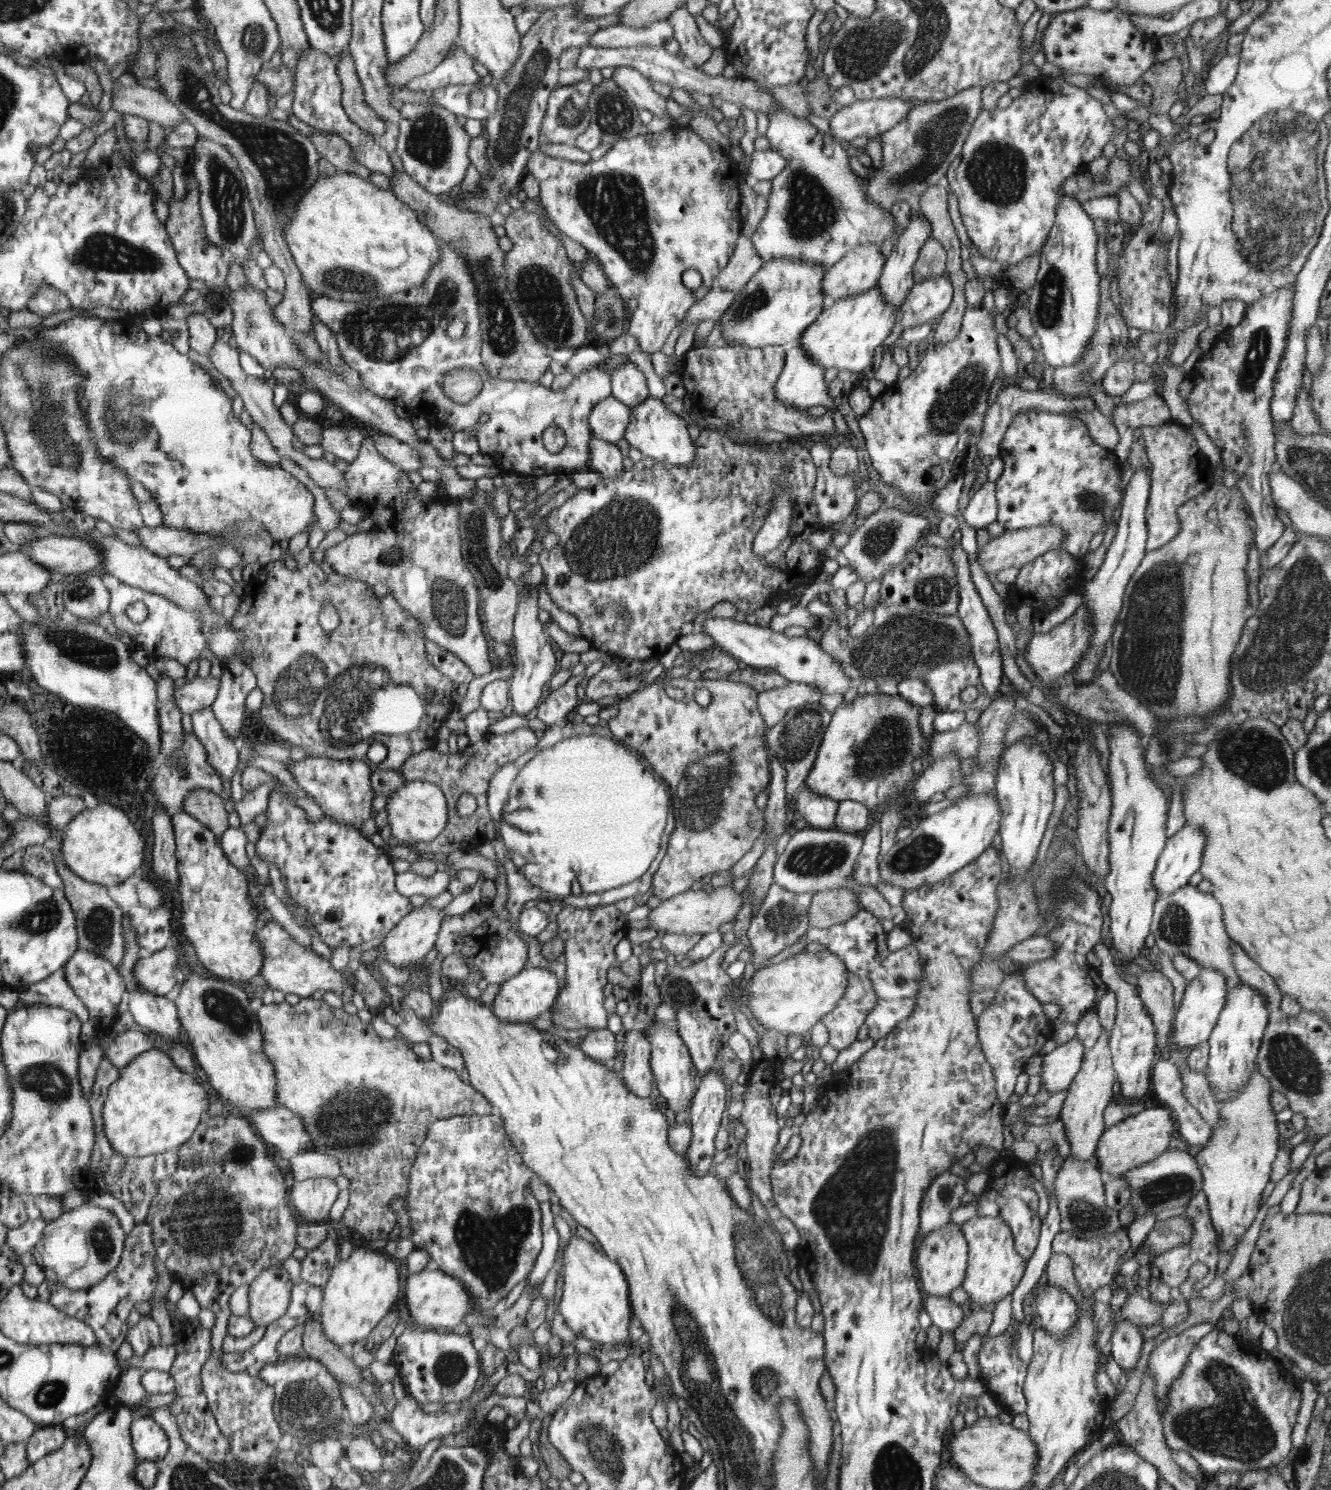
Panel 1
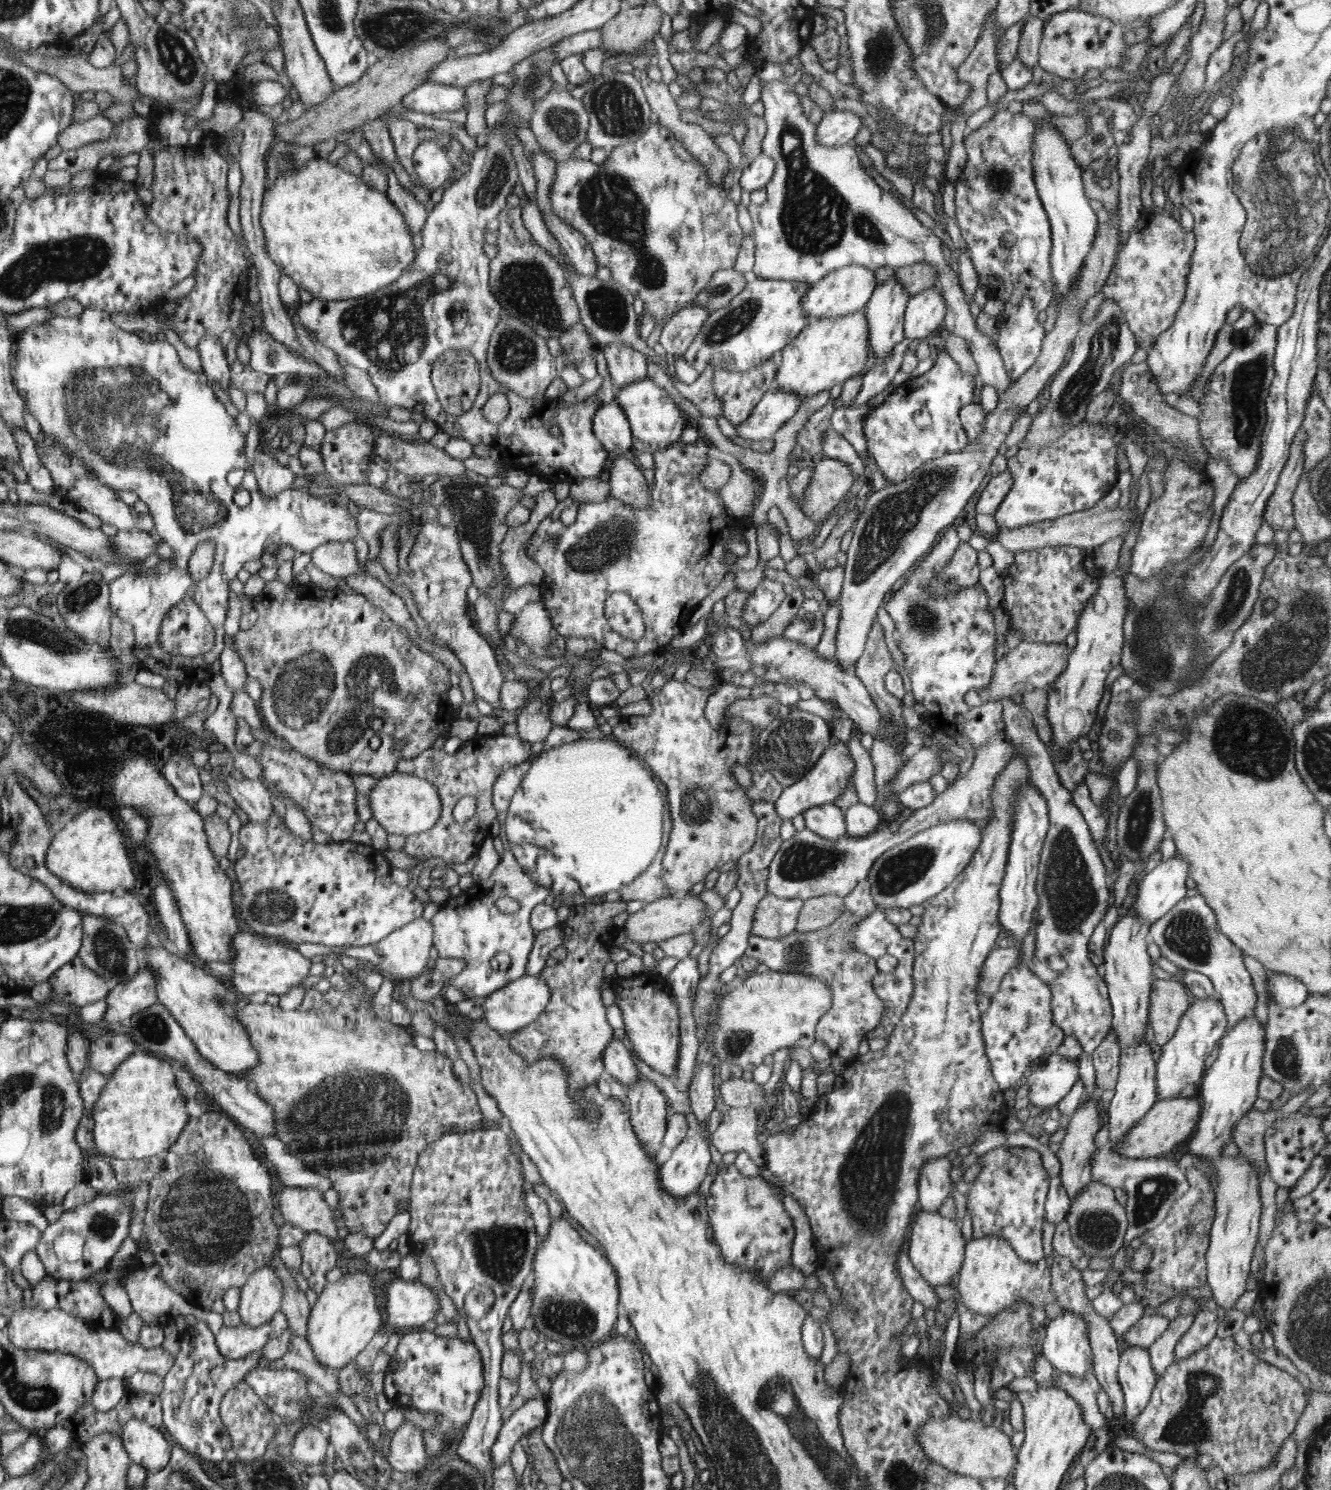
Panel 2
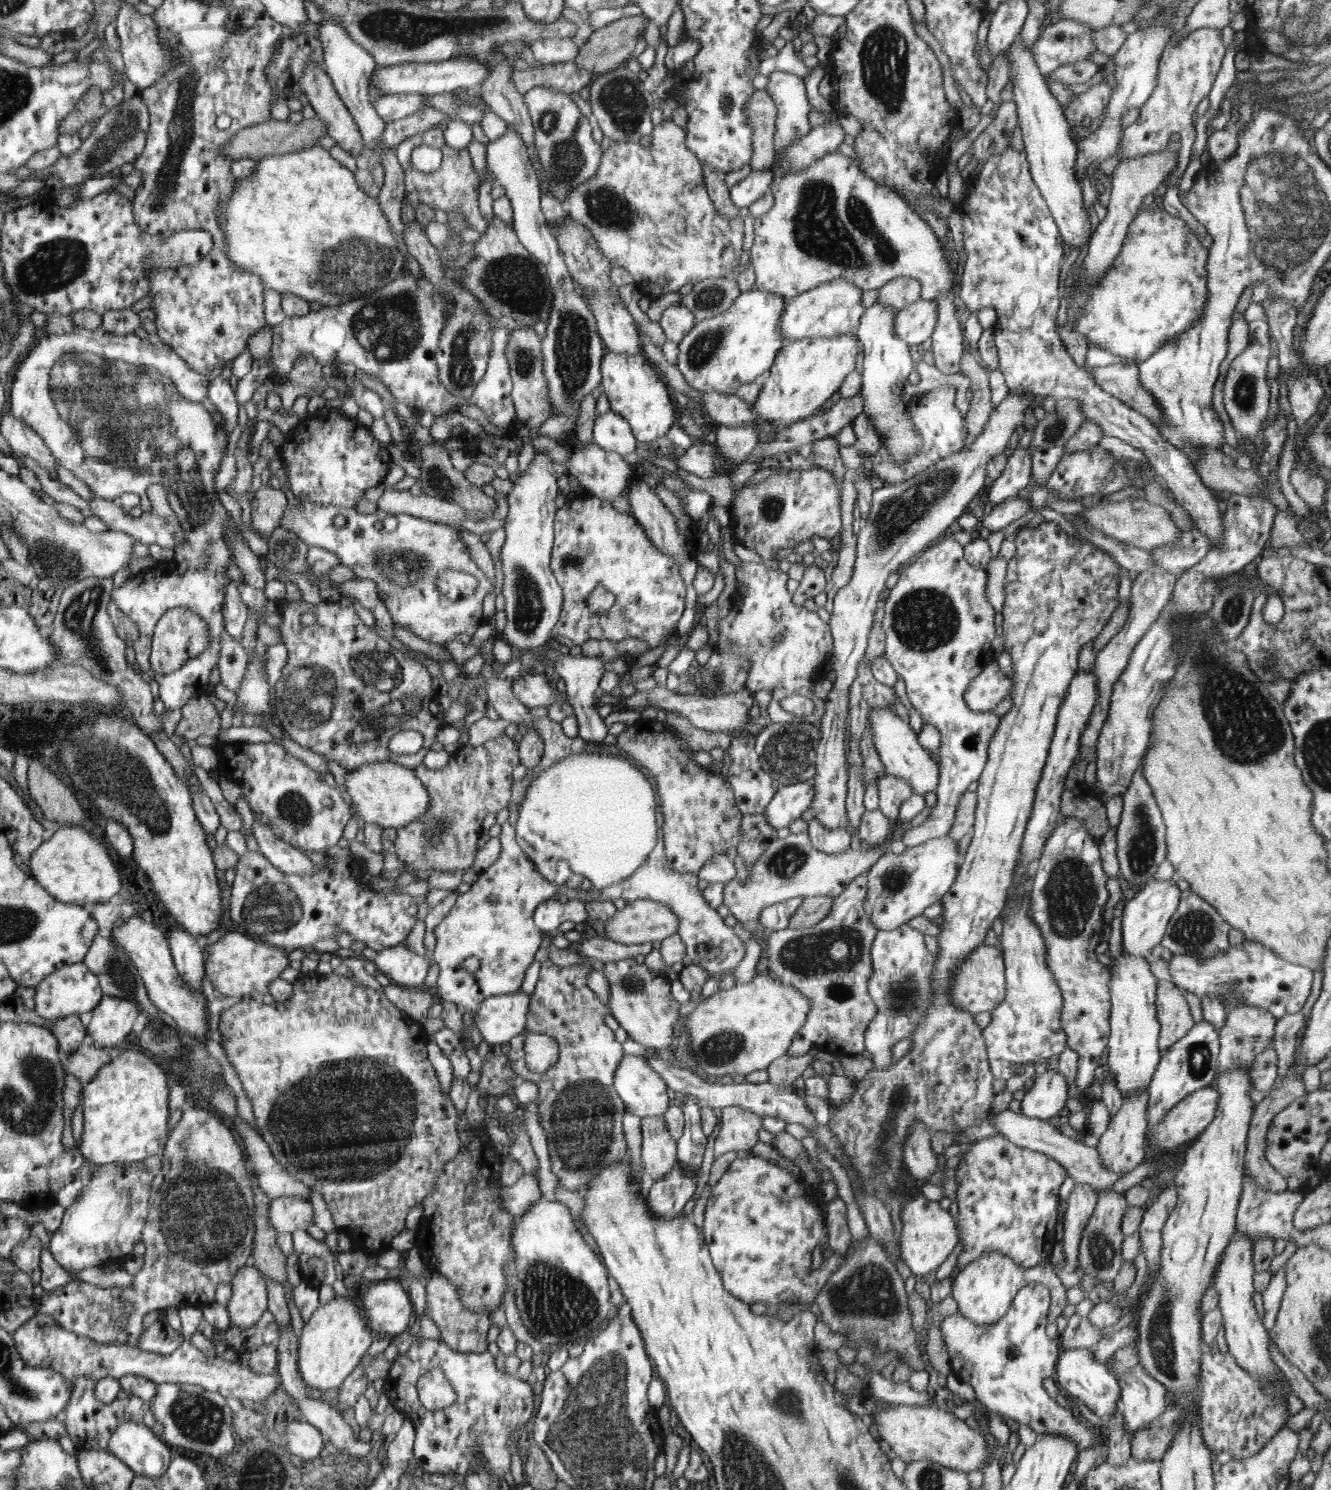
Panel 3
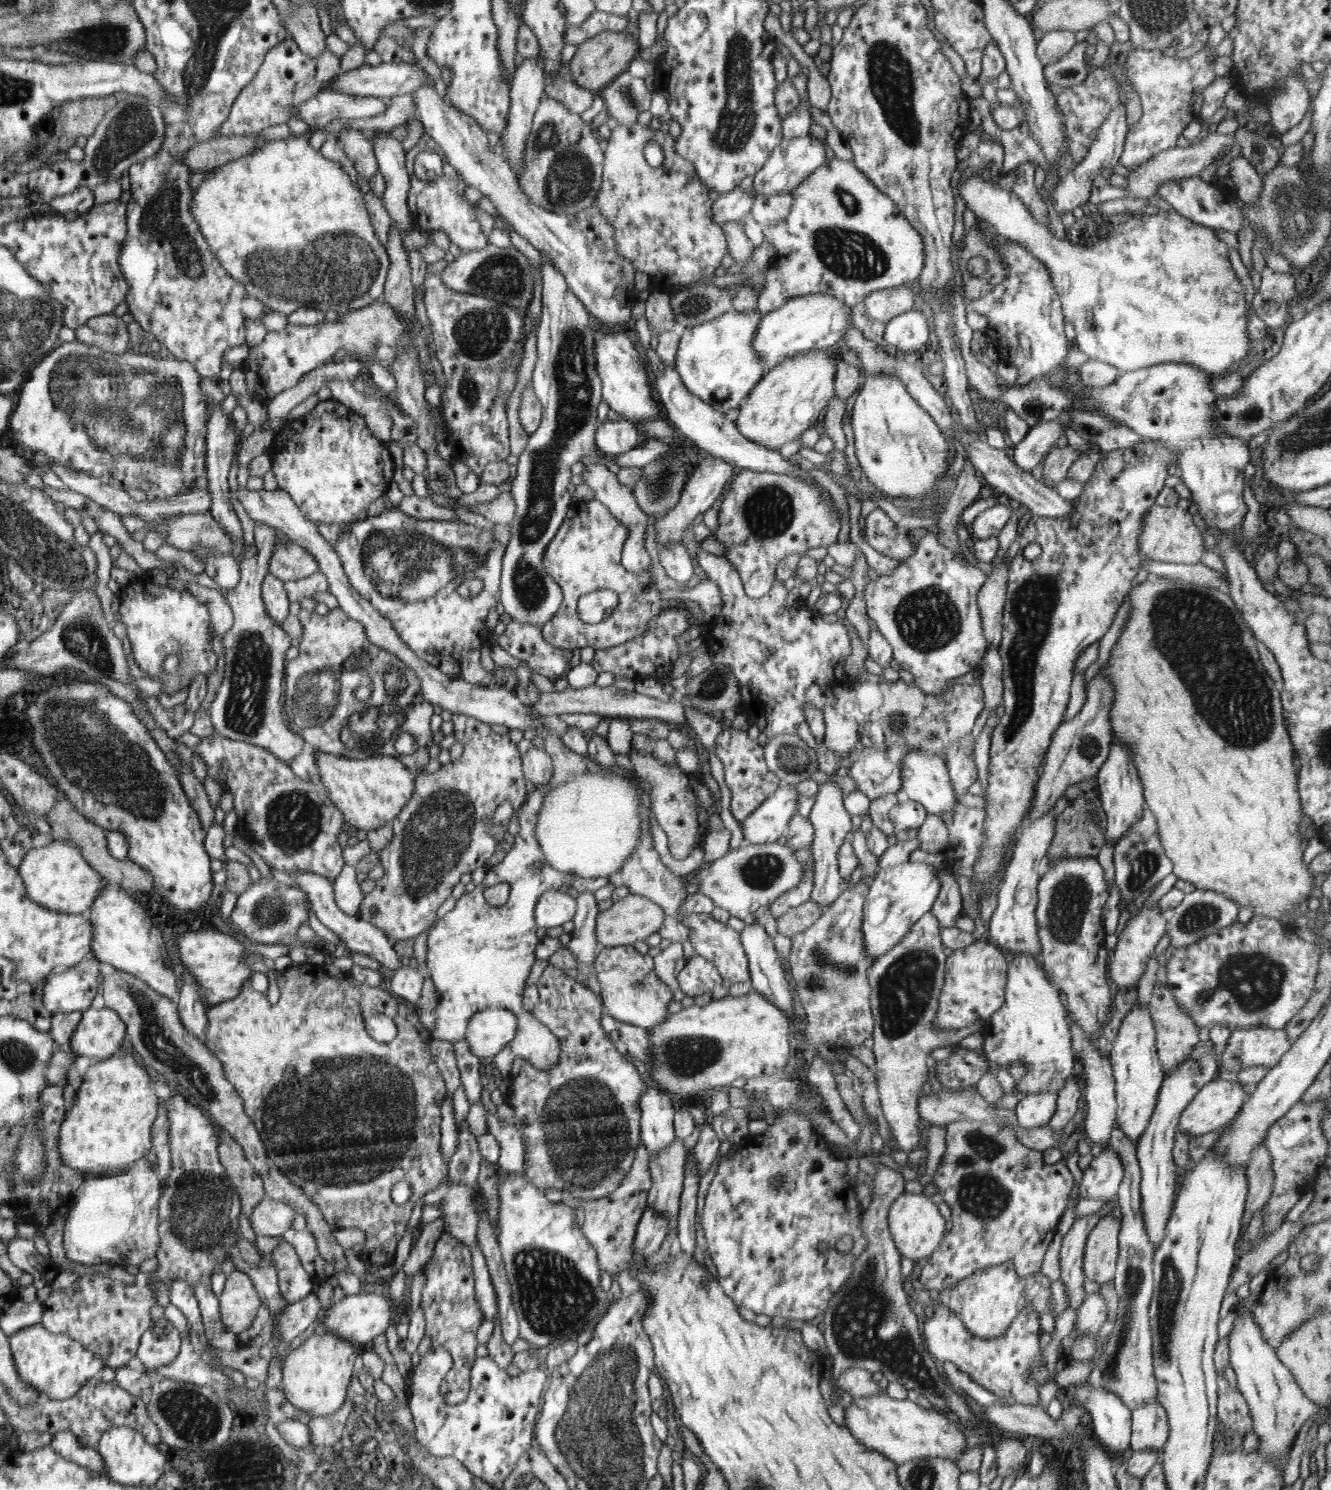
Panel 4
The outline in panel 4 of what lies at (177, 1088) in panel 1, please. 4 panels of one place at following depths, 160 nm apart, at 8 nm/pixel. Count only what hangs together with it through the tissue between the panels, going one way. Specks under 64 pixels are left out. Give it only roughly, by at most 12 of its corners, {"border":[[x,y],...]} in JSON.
{"border":[[135,1053],[91,1064],[61,1124],[82,1175],[151,1150],[158,1096]]}

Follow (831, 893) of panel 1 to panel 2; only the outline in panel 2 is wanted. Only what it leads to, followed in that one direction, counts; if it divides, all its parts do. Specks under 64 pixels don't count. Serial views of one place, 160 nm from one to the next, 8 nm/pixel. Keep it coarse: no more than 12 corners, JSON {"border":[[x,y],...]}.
{"border":[[843,897],[803,903],[796,931],[824,929],[844,914]]}

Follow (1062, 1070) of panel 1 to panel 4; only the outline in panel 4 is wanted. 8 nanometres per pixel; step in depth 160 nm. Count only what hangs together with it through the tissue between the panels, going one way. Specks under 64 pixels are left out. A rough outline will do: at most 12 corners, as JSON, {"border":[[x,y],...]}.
{"border":[[1027,1094],[1013,1110],[1025,1129],[1048,1125],[1058,1094]]}

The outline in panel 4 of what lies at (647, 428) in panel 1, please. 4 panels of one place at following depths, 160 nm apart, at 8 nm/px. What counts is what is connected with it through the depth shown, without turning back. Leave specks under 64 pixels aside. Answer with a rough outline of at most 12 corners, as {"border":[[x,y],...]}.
{"border":[[601,328],[602,397],[631,423],[658,418],[640,352]]}

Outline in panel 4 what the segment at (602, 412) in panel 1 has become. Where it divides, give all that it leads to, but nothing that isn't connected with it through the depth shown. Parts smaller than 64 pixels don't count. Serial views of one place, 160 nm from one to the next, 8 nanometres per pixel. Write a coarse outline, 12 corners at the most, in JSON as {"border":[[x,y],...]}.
{"border":[[606,421],[596,444],[605,455],[637,448],[642,437],[635,423]]}

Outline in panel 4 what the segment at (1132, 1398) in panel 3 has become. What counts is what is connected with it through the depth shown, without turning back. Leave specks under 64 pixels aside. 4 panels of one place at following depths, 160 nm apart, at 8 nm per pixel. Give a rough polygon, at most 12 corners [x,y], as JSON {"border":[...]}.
{"border":[[1150,1401],[1132,1414],[1130,1450],[1163,1453],[1169,1438],[1165,1409]]}

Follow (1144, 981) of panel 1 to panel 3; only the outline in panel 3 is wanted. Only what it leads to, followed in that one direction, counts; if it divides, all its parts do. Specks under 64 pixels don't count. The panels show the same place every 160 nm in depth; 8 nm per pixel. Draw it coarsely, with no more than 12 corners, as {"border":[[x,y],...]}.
{"border":[[1157,981],[1161,1054],[1184,1038],[1194,1021],[1182,991]]}

